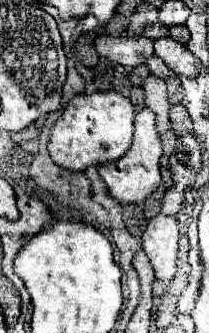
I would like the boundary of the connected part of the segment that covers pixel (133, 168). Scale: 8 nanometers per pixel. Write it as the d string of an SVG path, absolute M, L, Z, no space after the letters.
M142 109L136 115L136 131L134 131L134 141L132 147L128 149L128 153L120 159L114 161L110 165L102 165L98 167L100 177L104 179L108 193L112 199L116 199L118 203L140 203L146 201L148 195L152 195L158 185L162 183L162 175L160 175L160 155L162 155L162 145L160 145L160 137L156 133L156 115L150 109Z

